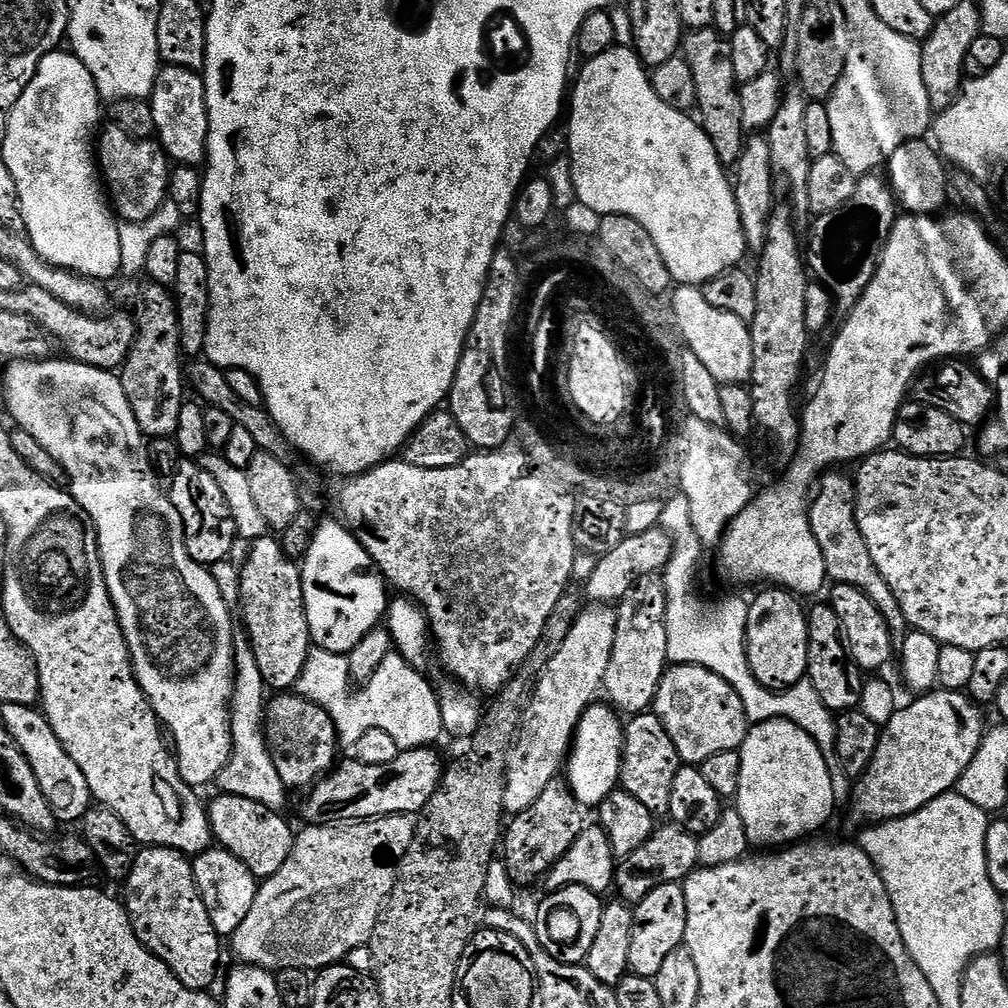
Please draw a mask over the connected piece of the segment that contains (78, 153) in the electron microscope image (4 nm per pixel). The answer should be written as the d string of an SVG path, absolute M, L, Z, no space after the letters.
M68 50L46 54L30 86L22 90L22 98L18 98L10 114L6 138L2 142L2 162L10 170L10 174L14 174L24 219L24 232L34 250L38 250L38 254L53 268L77 272L80 276L87 276L89 280L109 282L108 280L120 276L122 253L118 243L120 224L110 207L109 197L102 191L98 160L94 155L94 141L98 136L97 129L101 127L100 107L102 101L98 86L94 86L90 70L82 66L77 56L73 56Z

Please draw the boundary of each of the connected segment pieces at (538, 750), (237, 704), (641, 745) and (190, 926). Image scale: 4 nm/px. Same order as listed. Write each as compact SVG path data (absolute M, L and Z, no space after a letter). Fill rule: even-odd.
M606 604L585 607L570 634L566 634L566 642L562 642L558 654L554 654L550 666L542 670L540 681L536 683L524 711L524 720L520 723L512 753L508 755L508 774L504 785L505 813L527 813L542 790L546 790L546 786L550 786L550 782L561 775L582 714L594 703L604 687L604 675L606 666L610 666L615 634L615 607Z
M241 613L232 615L232 637L235 644L236 682L235 694L232 696L231 734L232 757L216 779L217 786L225 795L250 798L262 802L268 809L283 811L288 789L275 769L274 760L270 758L264 723L266 711L266 685L264 675L258 668L254 657L253 644L244 625Z
M649 710L633 715L627 721L624 730L624 753L620 763L619 787L638 798L642 806L652 813L659 813L659 808L667 805L670 790L674 786L674 774L682 766L678 750L674 750L674 742L670 742L670 734L662 726L655 711Z
M144 846L137 851L136 861L126 881L128 917L134 926L136 936L153 954L176 975L178 982L195 992L211 989L216 980L216 971L220 968L220 944L222 938L210 922L210 914L200 897L196 879L192 873L192 860L183 852L172 848L154 848Z

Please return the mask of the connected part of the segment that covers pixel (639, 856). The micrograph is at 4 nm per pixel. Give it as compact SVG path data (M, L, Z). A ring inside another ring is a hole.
M667 822L657 827L634 850L634 854L623 857L616 866L616 879L614 881L615 891L620 891L619 899L629 906L635 906L650 894L658 886L667 884L679 884L688 879L691 872L695 872L700 859L698 858L698 839L675 822Z

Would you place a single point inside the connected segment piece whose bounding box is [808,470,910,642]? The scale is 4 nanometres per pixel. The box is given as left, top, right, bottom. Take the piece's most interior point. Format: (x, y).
(832, 509)

